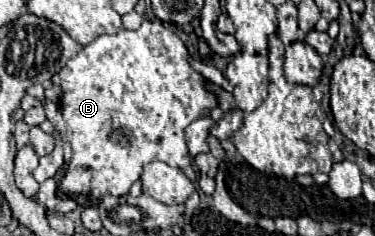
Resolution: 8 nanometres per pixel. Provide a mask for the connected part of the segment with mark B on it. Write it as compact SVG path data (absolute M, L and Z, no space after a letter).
M145 18L143 24L137 28L137 30L119 30L117 34L103 34L99 36L97 40L93 40L89 46L85 46L77 56L73 56L71 60L67 60L67 64L59 70L59 78L61 78L61 90L63 90L63 96L61 96L61 114L65 118L65 126L67 126L67 140L71 142L71 148L73 148L73 158L67 166L67 172L65 176L61 178L59 182L59 196L73 196L73 194L89 194L89 196L95 196L95 198L101 198L101 196L125 196L131 188L131 184L135 180L139 180L141 172L143 172L143 164L147 162L153 162L153 160L161 160L173 168L187 168L191 166L191 156L189 156L189 150L187 150L187 144L185 144L185 128L197 120L197 118L203 118L203 116L209 116L211 108L217 108L219 102L217 102L217 96L209 90L205 90L205 78L193 70L191 66L191 56L189 56L189 50L185 48L183 40L169 32L159 18Z

